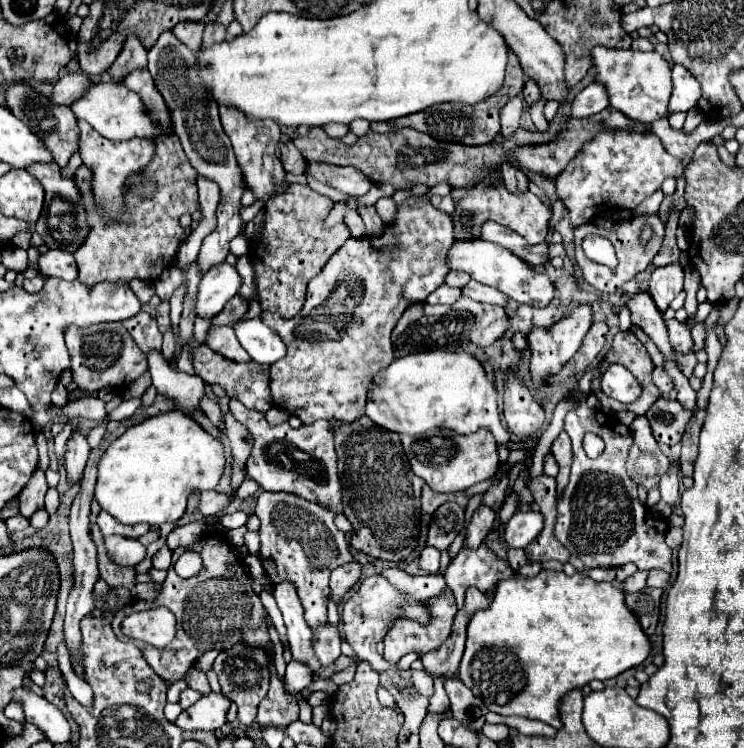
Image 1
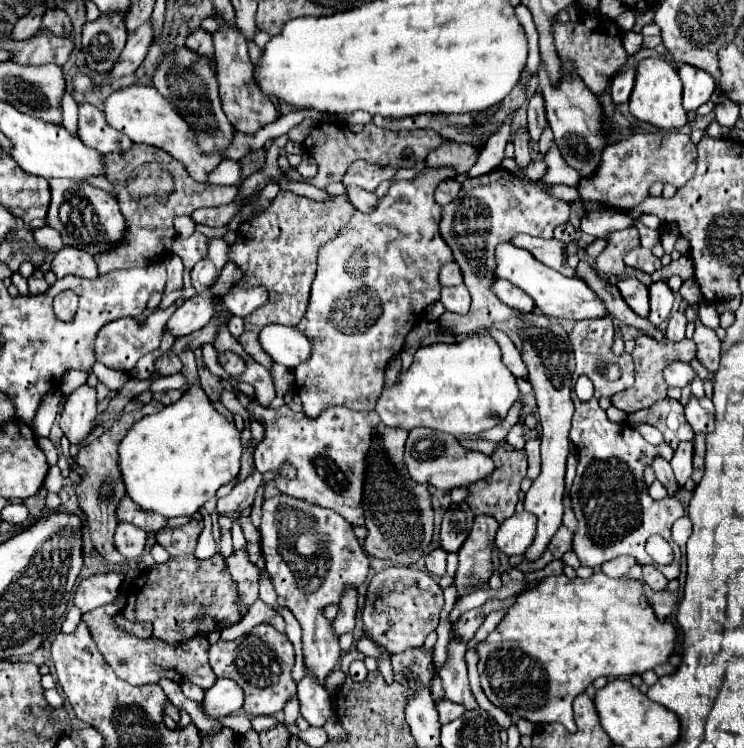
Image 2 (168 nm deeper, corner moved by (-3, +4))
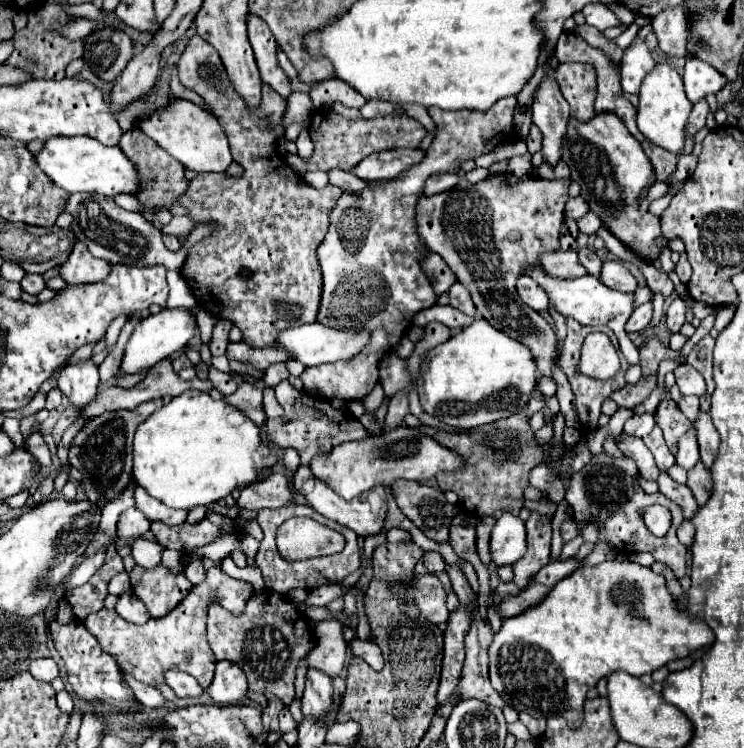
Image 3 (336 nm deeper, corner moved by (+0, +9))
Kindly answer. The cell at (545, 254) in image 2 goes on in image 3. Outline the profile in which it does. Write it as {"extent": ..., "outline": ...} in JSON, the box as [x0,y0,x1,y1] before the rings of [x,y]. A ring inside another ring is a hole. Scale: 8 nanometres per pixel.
{"extent":[540,252,586,278],"outline":[[[548,252],[540,260],[544,270],[556,278],[580,278],[586,274],[586,268],[578,262],[576,252]]]}

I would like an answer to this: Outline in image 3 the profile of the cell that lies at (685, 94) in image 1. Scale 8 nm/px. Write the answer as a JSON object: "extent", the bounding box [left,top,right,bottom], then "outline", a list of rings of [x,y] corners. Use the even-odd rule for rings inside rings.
{"extent":[684,58,726,102],"outline":[[[688,58],[684,66],[684,88],[690,102],[698,102],[708,94],[716,94],[726,86],[724,74],[720,74],[714,66],[700,62],[698,58]]]}

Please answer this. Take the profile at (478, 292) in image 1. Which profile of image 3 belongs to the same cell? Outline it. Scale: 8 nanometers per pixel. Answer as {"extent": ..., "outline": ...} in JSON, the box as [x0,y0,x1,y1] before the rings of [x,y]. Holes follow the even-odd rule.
{"extent":[518,276,548,312],"outline":[[[528,276],[518,278],[518,294],[524,300],[524,304],[538,312],[548,308],[548,294],[544,294],[544,288],[538,286],[538,282],[532,282],[532,278]]]}

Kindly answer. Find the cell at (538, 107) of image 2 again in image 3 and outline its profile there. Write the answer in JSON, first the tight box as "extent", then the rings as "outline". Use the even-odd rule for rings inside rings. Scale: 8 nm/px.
{"extent":[526,124,542,154],"outline":[[[532,124],[532,128],[530,128],[526,144],[528,144],[528,152],[530,154],[534,154],[534,152],[538,152],[542,148],[542,134],[540,134],[540,130],[538,130],[536,124]]]}

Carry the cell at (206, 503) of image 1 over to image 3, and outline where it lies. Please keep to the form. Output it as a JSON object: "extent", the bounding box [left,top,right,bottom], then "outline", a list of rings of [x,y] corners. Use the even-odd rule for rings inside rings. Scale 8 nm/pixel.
{"extent":[238,474,294,510],"outline":[[[272,474],[268,480],[244,488],[238,498],[238,506],[244,510],[260,510],[270,508],[276,510],[280,506],[288,506],[294,502],[294,490],[290,488],[290,478],[286,474]]]}

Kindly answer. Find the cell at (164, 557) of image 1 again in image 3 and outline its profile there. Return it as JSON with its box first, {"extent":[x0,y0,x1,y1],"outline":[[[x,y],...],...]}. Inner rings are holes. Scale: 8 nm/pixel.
{"extent":[132,538,164,570],"outline":[[[136,538],[132,542],[132,558],[142,568],[148,568],[148,570],[156,568],[160,564],[162,552],[164,552],[164,548],[158,542],[150,542],[146,538]]]}

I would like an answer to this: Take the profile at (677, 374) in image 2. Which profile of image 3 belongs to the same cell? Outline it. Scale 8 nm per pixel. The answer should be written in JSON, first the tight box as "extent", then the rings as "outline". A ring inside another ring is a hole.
{"extent":[674,364,706,396],"outline":[[[684,364],[684,366],[676,368],[674,374],[676,374],[676,384],[678,384],[678,388],[680,388],[682,394],[702,396],[706,392],[706,382],[704,382],[702,374],[696,368]]]}

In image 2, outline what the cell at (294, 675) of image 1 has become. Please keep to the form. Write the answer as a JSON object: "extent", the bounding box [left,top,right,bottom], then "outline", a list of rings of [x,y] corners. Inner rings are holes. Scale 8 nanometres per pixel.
{"extent":[283,695,299,723],"outline":[[[293,695],[285,707],[283,707],[283,713],[285,713],[285,723],[295,723],[297,717],[299,717],[299,699],[297,695]]]}

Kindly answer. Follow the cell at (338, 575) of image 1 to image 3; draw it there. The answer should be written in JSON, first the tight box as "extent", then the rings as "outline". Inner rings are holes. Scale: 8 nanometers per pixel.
{"extent":[306,622,346,678],"outline":[[[318,622],[314,630],[318,646],[308,654],[306,666],[322,670],[330,678],[340,676],[346,662],[346,642],[342,638],[342,622]]]}

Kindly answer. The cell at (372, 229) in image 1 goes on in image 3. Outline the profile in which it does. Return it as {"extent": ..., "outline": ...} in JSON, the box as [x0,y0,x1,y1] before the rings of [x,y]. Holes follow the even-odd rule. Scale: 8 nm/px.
{"extent":[328,170,366,192],"outline":[[[330,170],[328,172],[330,184],[338,186],[340,190],[350,190],[350,192],[358,192],[362,188],[366,188],[366,182],[362,178],[356,178],[354,172],[346,172],[346,170]]]}

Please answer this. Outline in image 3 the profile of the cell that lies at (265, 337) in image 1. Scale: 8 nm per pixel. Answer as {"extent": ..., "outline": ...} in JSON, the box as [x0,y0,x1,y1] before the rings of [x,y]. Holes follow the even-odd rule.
{"extent":[276,322,370,366],"outline":[[[314,322],[280,332],[276,342],[282,344],[292,356],[296,356],[296,360],[304,362],[306,366],[318,366],[336,360],[352,360],[352,356],[360,354],[360,350],[370,342],[370,330],[336,330]]]}

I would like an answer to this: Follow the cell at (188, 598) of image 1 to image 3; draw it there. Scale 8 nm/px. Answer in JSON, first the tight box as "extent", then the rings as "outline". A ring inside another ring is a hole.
{"extent":[130,566,192,618],"outline":[[[134,566],[130,572],[130,584],[134,594],[148,606],[152,618],[166,616],[180,604],[188,590],[192,590],[192,584],[184,574],[174,576],[164,566],[158,566],[154,570]]]}

